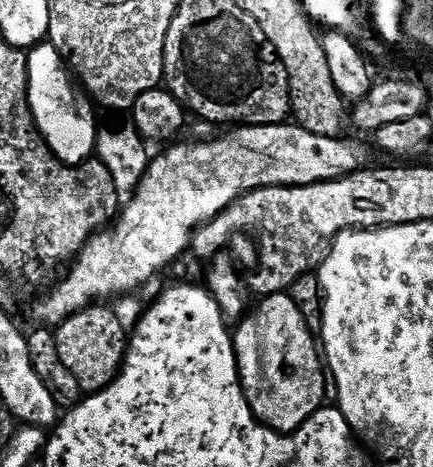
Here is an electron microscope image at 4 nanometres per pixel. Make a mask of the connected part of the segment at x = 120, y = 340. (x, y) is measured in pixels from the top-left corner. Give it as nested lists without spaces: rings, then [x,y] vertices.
[[[93,304],[82,308],[53,329],[60,362],[64,362],[68,374],[76,378],[79,389],[86,394],[107,388],[117,378],[122,359],[126,357],[128,331],[118,322],[115,311],[106,307],[104,304]]]

